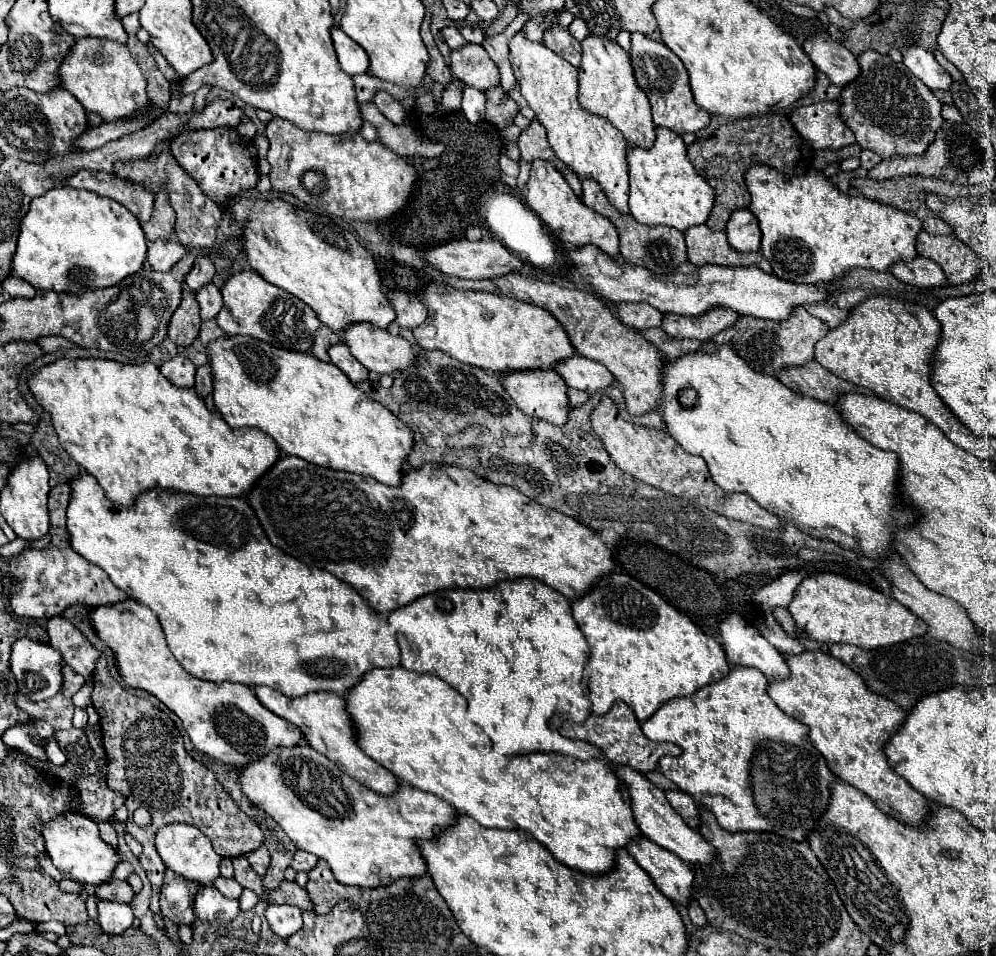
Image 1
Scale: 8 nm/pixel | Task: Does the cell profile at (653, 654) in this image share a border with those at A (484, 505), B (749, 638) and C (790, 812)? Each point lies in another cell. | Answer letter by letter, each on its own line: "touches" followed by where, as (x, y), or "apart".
A: touches (593, 585)
B: touches (725, 653)
C: touches (687, 695)

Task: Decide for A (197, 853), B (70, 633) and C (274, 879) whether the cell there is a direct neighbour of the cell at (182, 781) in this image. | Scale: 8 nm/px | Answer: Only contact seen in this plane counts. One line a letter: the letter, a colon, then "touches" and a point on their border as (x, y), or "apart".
A: touches (193, 826)
B: touches (95, 667)
C: touches (259, 828)

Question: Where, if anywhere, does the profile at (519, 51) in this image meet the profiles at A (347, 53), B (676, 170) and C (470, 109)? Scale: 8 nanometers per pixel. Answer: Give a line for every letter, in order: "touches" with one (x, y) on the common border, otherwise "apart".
A: apart
B: touches (628, 179)
C: apart

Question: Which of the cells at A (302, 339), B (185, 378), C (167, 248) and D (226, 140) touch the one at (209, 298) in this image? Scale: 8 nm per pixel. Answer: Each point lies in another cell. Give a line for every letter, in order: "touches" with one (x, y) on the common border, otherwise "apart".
A: touches (222, 303)
B: apart
C: apart
D: apart

